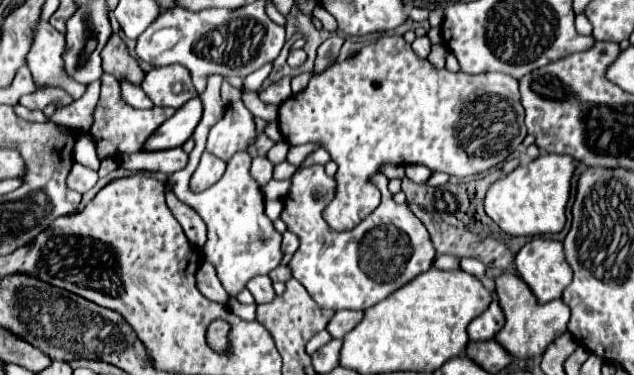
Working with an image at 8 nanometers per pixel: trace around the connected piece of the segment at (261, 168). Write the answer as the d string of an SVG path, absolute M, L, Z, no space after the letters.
M259 156L253 160L251 176L259 186L265 186L271 180L271 172L273 172L273 164L265 156Z

